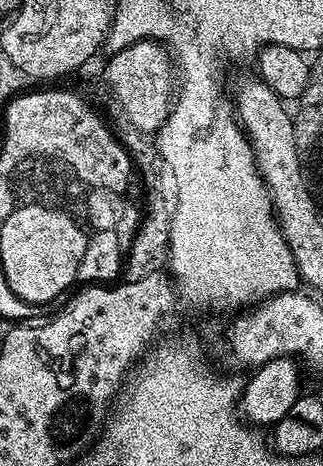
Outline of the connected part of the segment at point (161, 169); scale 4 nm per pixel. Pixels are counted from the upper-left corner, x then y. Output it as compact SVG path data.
M154 40L134 42L123 50L114 51L110 57L103 70L103 82L107 85L105 114L111 130L130 154L138 177L139 174L143 177L143 186L147 189L146 214L138 223L121 273L124 281L133 283L160 273L167 262L172 212L177 204L177 180L161 156L157 135L171 115L177 93L177 67L167 47Z

